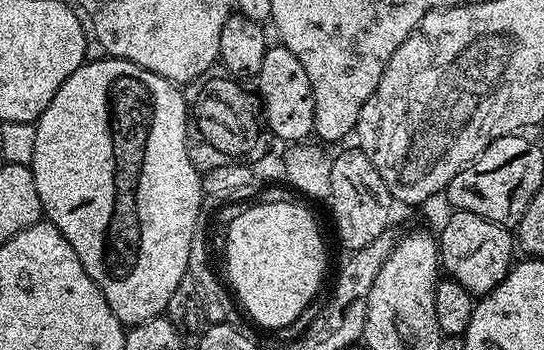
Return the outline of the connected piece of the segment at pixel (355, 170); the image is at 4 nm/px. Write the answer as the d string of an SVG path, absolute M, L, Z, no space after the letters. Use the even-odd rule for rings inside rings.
M361 149L354 151L342 151L339 155L335 154L332 158L332 193L328 200L330 211L334 214L334 227L338 230L338 239L346 246L347 252L358 251L364 245L372 245L376 237L380 237L391 226L390 206L392 200L388 193L388 185L384 185L384 177L376 173L376 165L368 161L368 157Z

